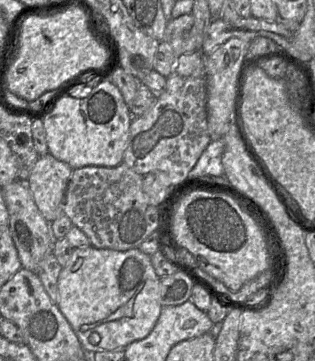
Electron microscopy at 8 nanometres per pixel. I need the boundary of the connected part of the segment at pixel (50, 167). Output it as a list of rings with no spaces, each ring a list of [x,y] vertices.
[[[50,153],[40,156],[26,184],[42,216],[50,223],[63,214],[63,201],[73,169]]]

